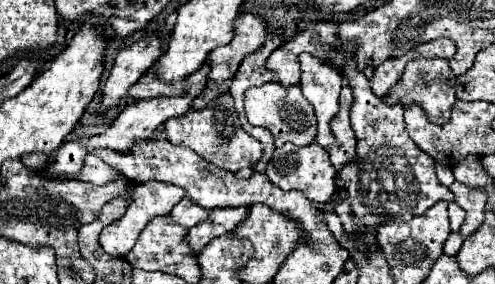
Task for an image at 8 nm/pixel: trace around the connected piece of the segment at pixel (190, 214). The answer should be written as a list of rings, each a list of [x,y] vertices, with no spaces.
[[[183,198],[183,200],[171,210],[171,214],[169,214],[171,222],[181,224],[181,226],[185,226],[185,228],[191,228],[191,226],[199,224],[199,222],[205,220],[207,216],[209,216],[207,210],[203,210],[201,206],[193,204],[191,200],[185,200],[185,198]]]

